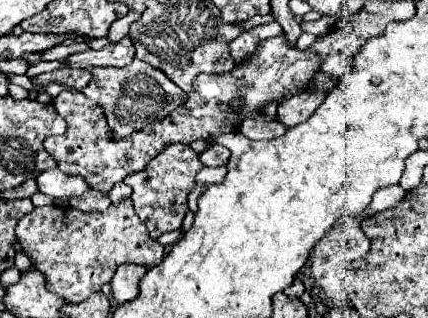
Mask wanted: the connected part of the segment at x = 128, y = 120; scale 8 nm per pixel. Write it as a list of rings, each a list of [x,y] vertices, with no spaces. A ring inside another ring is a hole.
[[[137,57],[129,67],[91,67],[93,79],[89,81],[89,87],[81,91],[89,99],[97,101],[105,113],[107,123],[113,133],[113,137],[129,137],[133,131],[141,131],[143,127],[153,125],[161,119],[167,119],[173,109],[177,109],[185,101],[185,91],[179,89],[161,69],[155,69],[153,65],[139,61]]]

